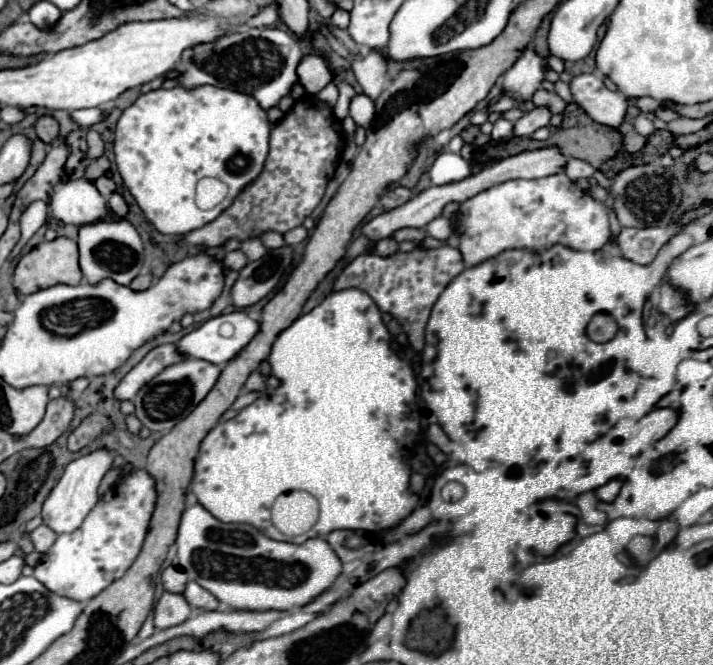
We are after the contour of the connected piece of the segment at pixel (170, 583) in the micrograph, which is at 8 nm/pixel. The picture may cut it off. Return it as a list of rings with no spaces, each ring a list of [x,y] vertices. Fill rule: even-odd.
[[[174,567],[164,569],[164,573],[162,573],[162,585],[164,585],[166,591],[170,591],[170,593],[182,593],[186,583],[188,583],[188,577],[186,577],[184,571],[180,571],[180,569],[176,571]]]

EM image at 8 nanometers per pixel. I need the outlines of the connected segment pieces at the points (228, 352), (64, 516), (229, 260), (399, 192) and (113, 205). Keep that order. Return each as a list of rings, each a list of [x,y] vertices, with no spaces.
[[[234,311],[230,315],[214,317],[214,319],[206,321],[204,325],[200,325],[198,329],[184,335],[178,341],[178,351],[182,351],[182,355],[204,359],[214,365],[226,365],[236,353],[240,353],[252,341],[252,337],[258,333],[258,329],[260,329],[258,321],[248,317],[244,311]]]
[[[100,449],[100,451],[94,451],[90,455],[84,455],[84,457],[76,459],[76,461],[72,461],[66,467],[62,479],[52,489],[50,497],[46,499],[46,503],[42,507],[44,525],[54,529],[56,533],[72,533],[72,531],[76,531],[82,525],[82,521],[86,519],[86,515],[92,511],[92,507],[100,499],[98,497],[98,487],[100,487],[102,477],[106,475],[106,471],[112,465],[112,457],[114,455],[108,449]]]
[[[240,249],[228,251],[226,257],[224,257],[224,267],[226,267],[226,269],[236,269],[236,271],[240,271],[246,263],[248,263],[248,259],[246,259],[246,255],[244,255]]]
[[[396,187],[396,189],[388,189],[380,195],[380,205],[384,207],[384,211],[396,209],[400,205],[404,205],[414,193],[408,187]]]
[[[114,193],[114,195],[110,197],[108,205],[110,205],[110,209],[112,209],[118,217],[126,217],[126,213],[128,213],[128,205],[126,205],[126,201],[122,199],[120,193]]]

